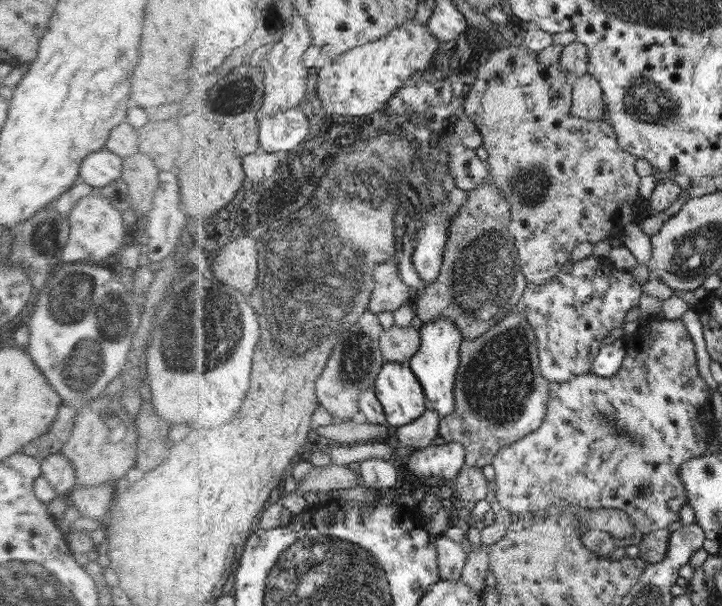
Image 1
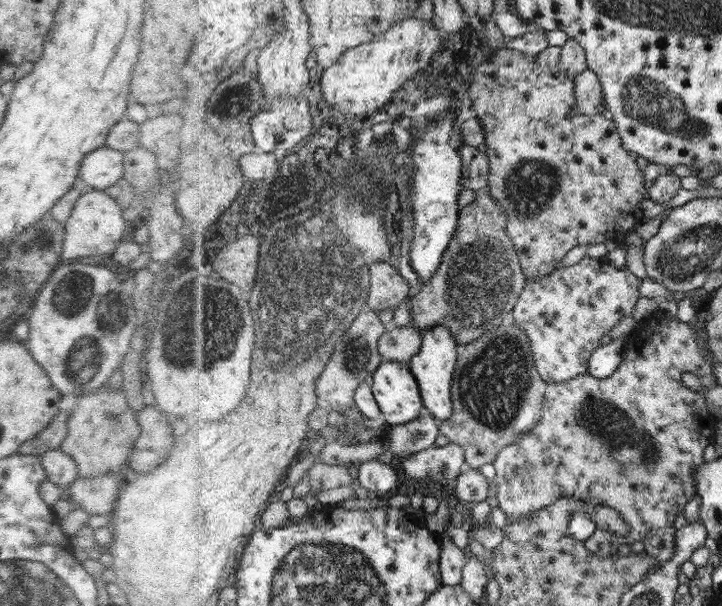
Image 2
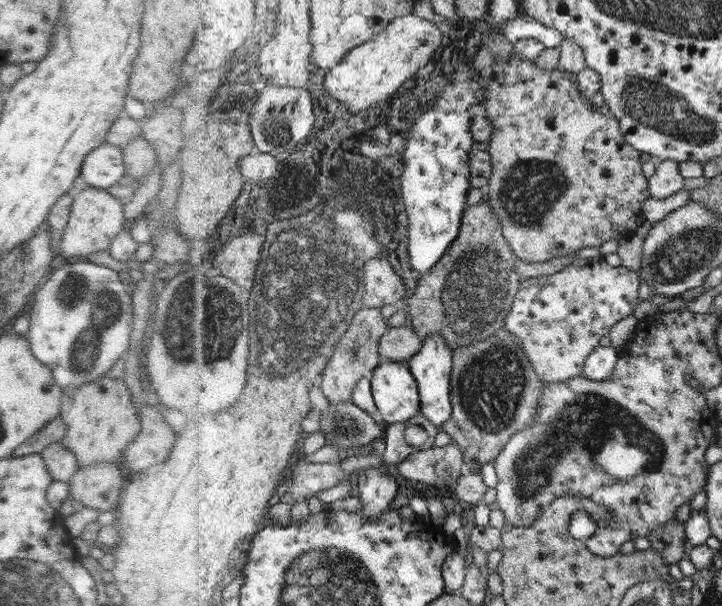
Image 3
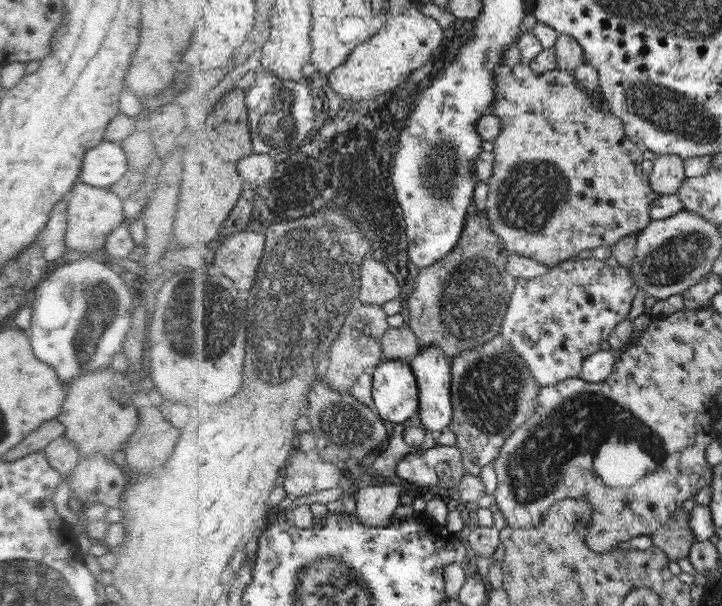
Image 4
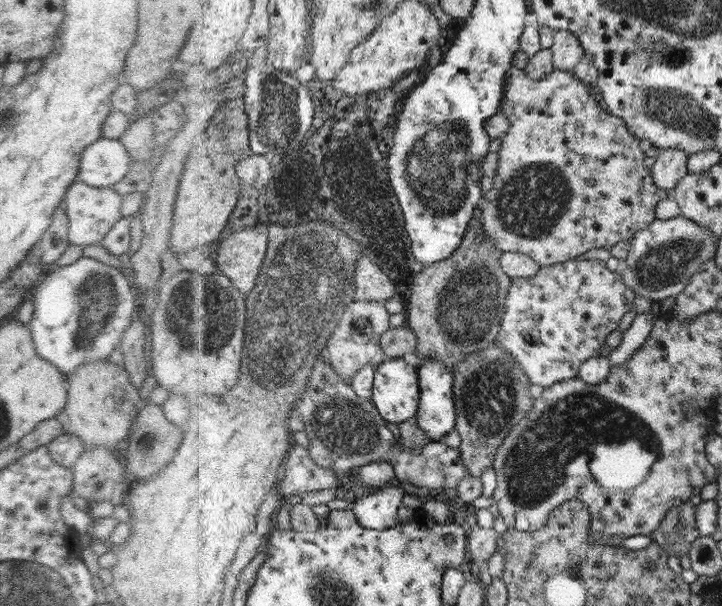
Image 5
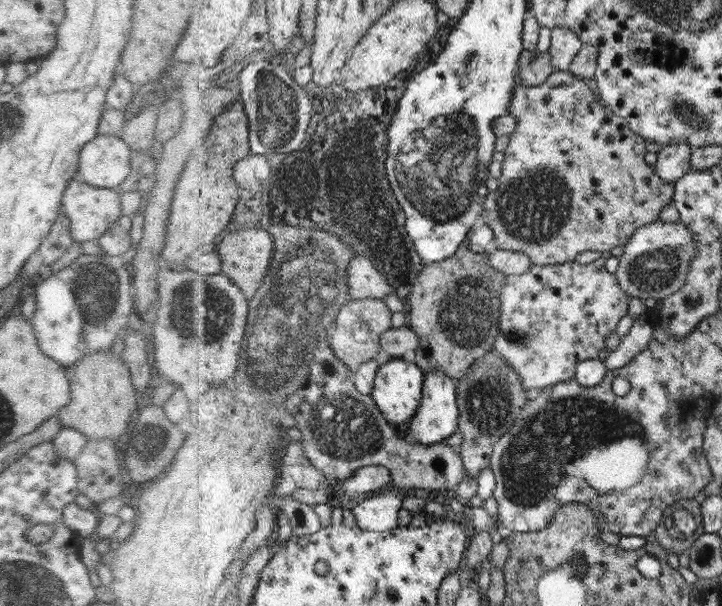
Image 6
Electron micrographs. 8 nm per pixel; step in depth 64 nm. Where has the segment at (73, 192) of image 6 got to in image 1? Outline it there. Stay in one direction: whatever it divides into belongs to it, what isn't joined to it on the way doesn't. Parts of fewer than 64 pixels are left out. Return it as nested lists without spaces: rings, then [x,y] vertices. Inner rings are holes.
[[[97,191],[81,198],[68,214],[69,238],[62,252],[64,262],[91,260],[100,262],[118,254],[129,239],[122,223],[122,213],[105,196]]]

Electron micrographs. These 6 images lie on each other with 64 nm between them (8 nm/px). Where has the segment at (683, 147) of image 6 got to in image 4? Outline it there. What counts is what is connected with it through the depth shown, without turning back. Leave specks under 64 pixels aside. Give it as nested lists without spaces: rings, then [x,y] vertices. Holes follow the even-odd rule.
[[[660,155],[650,174],[653,189],[660,195],[678,192],[687,176],[684,173],[684,161],[678,155]]]

